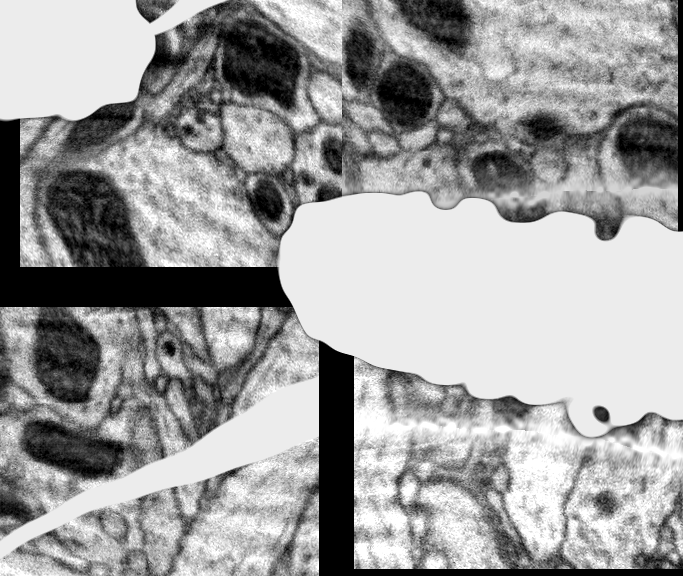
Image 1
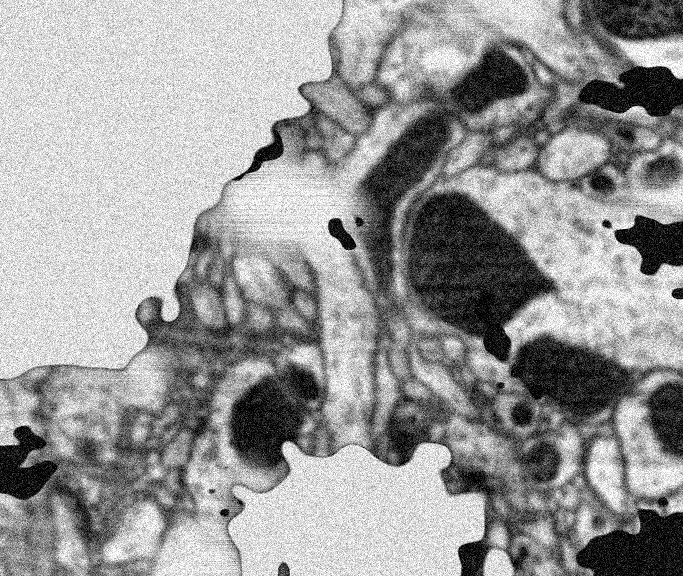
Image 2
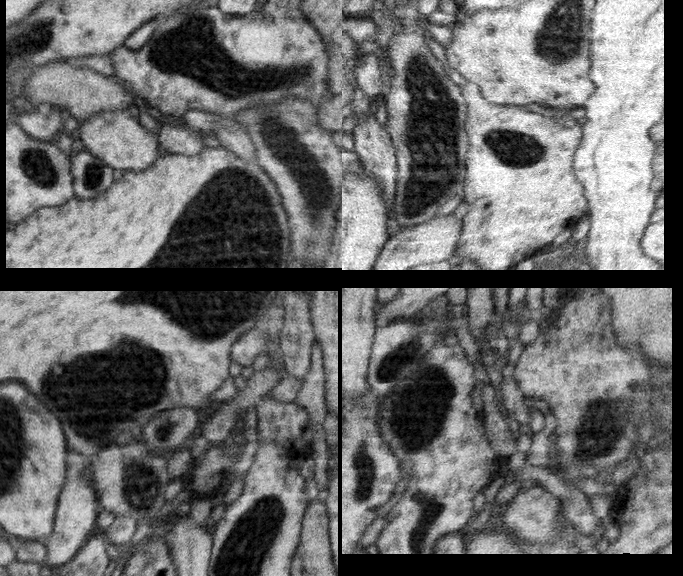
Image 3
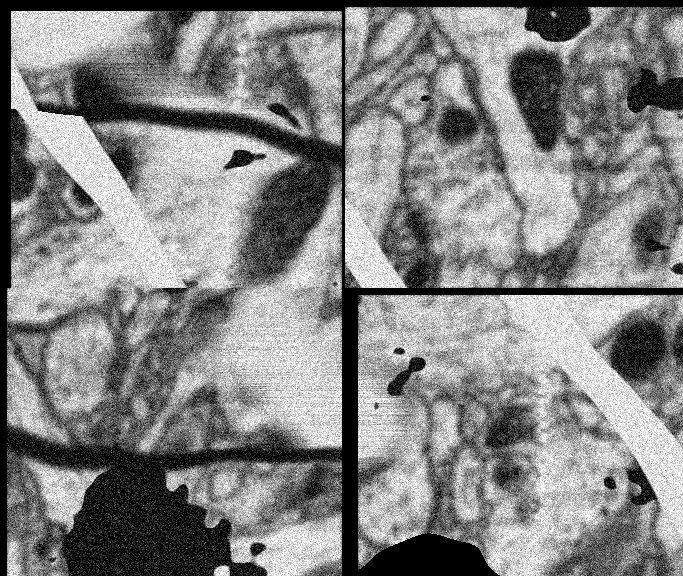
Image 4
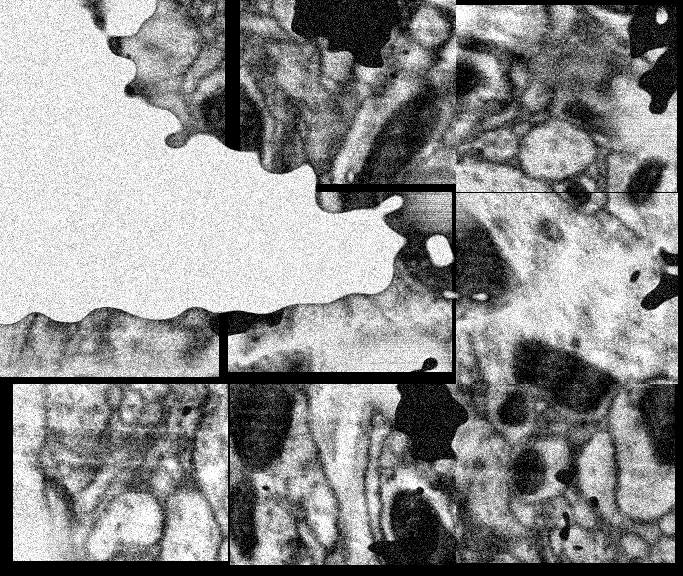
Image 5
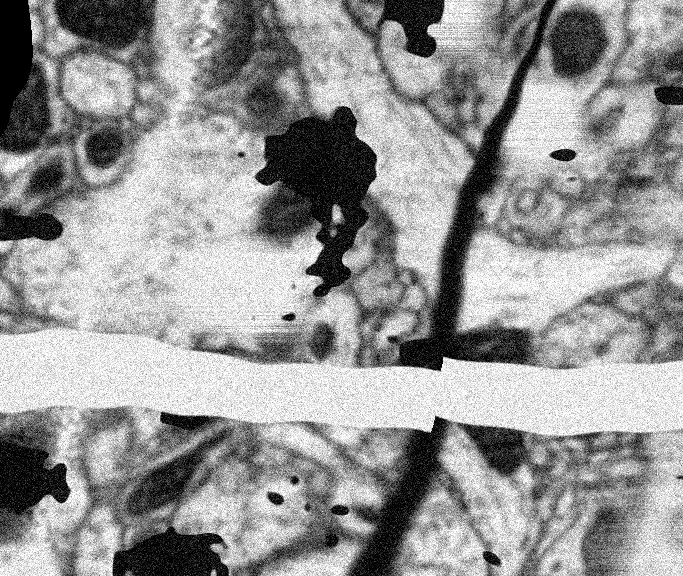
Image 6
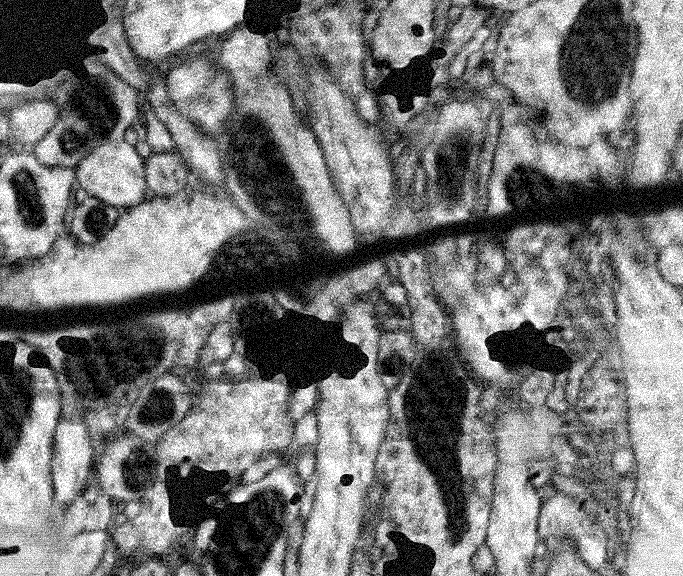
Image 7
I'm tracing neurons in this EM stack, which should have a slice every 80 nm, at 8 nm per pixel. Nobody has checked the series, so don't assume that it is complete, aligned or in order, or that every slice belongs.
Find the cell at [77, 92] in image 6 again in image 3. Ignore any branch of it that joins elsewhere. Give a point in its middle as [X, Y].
[116, 140]

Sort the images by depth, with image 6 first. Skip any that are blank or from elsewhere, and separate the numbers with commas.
6, 4, 1, 7, 5, 2, 3

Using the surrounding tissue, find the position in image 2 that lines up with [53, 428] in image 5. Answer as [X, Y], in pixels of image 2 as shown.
[60, 439]

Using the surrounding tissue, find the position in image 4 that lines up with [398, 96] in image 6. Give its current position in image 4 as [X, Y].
[53, 434]

